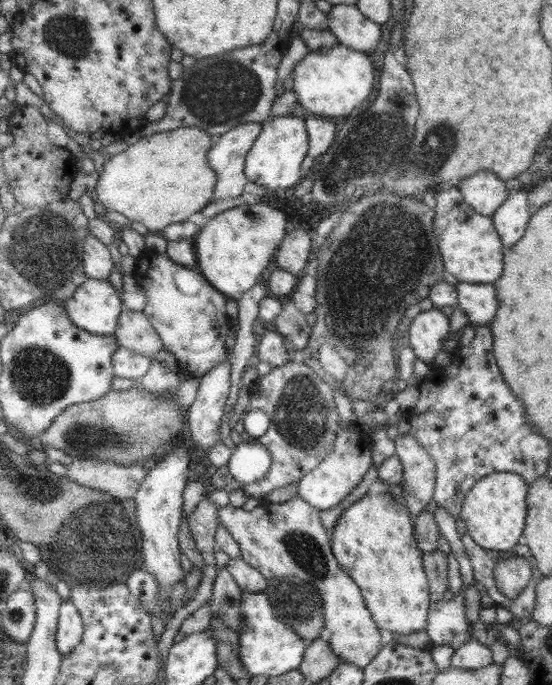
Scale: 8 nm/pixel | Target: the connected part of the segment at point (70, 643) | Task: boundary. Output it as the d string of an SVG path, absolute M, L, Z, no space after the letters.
M64 600L59 610L55 643L61 655L68 654L81 642L85 626L72 600Z

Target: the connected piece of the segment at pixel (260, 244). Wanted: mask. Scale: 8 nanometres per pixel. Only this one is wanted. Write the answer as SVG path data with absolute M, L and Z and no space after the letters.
M271 200L236 206L201 221L201 230L193 239L198 270L222 294L237 297L254 288L273 268L275 254L284 240L288 218L281 205Z

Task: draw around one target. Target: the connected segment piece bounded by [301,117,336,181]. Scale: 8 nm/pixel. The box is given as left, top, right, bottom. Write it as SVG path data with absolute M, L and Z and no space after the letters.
M307 118L305 120L305 127L309 137L309 150L306 158L304 158L304 164L302 164L302 181L308 172L314 168L319 156L322 156L331 148L336 137L336 126L330 121L330 118Z

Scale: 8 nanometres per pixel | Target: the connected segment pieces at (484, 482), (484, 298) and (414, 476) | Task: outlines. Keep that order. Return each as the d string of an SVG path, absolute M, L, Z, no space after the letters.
M495 472L480 478L464 497L460 518L468 534L486 550L514 550L523 541L529 484L518 473Z
M458 281L455 287L458 297L456 308L463 310L470 322L486 324L494 318L498 310L498 300L492 284Z
M410 433L399 434L395 438L395 455L402 461L404 478L402 488L404 503L412 520L424 511L426 505L433 500L435 491L436 463L417 438Z

